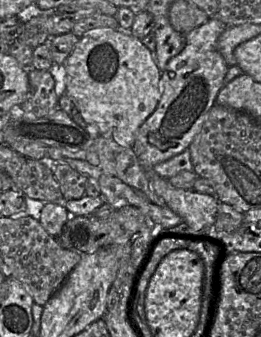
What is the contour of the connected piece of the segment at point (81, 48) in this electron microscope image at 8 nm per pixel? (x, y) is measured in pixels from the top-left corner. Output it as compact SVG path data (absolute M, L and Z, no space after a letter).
M120 28L93 29L81 38L64 64L65 93L74 101L87 124L98 128L100 135L112 138L122 147L133 148L139 127L155 111L161 96L161 71L141 39Z

